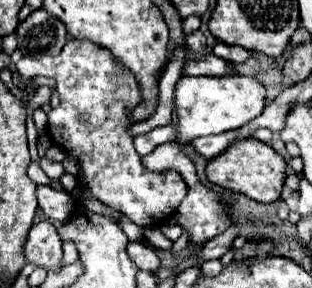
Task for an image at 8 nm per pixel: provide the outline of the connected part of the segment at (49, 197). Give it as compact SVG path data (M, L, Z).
M37 186L37 200L39 200L39 208L51 220L65 222L73 214L75 200L67 192L59 192L49 186Z

